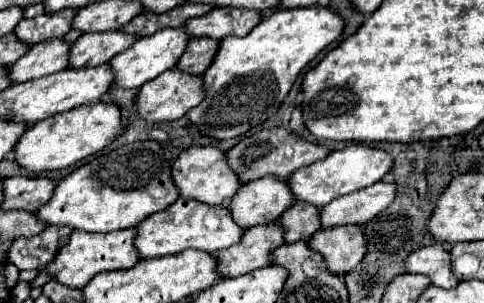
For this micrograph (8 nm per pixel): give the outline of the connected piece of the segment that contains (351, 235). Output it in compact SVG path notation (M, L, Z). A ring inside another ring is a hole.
M358 225L320 229L314 233L308 245L314 253L324 257L328 271L334 275L344 275L354 269L366 253L362 229Z

